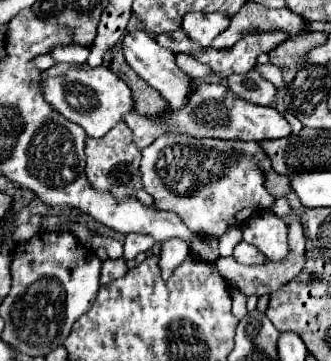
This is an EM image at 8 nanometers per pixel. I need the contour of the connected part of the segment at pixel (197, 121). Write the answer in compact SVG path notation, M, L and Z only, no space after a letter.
M195 83L189 93L185 107L173 109L171 105L155 117L139 115L135 109L125 113L125 125L133 131L135 147L141 151L151 145L159 135L187 135L195 139L243 139L243 141L265 141L265 139L281 139L291 133L289 123L275 107L257 107L229 91L223 83Z

